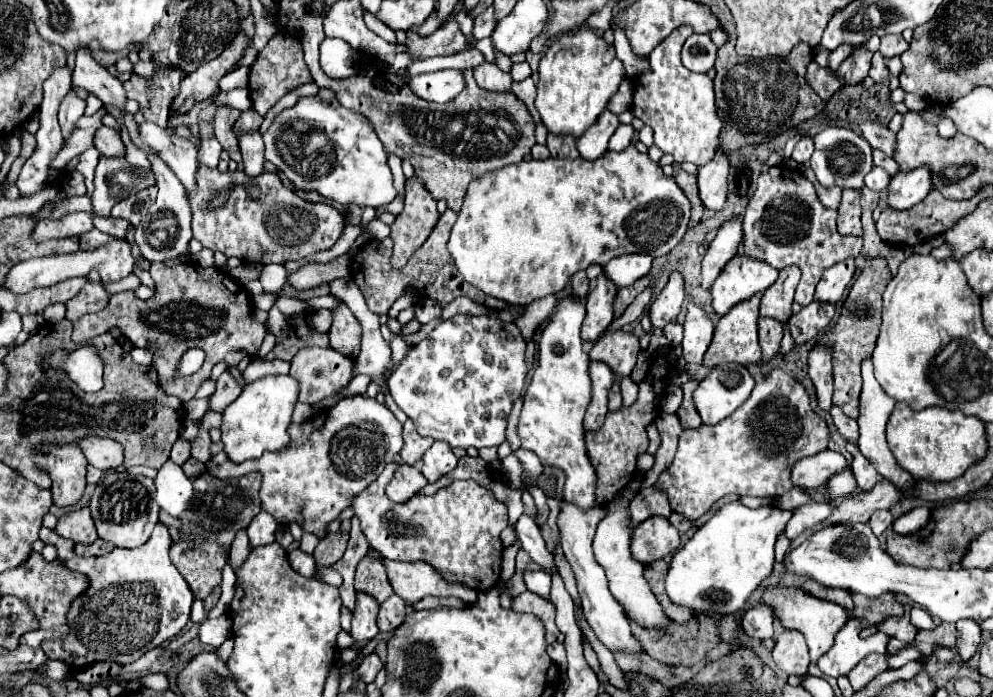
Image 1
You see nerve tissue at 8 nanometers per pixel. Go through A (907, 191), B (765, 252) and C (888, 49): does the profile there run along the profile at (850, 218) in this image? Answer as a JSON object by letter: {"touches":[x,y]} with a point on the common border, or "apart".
{"A":"apart","B":{"touches":[839,229]},"C":"apart"}

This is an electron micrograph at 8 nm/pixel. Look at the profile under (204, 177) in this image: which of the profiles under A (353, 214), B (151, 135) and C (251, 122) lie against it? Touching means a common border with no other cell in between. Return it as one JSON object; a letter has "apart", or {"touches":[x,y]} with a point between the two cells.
{"A":{"touches":[338,212]},"B":{"touches":[196,181]},"C":"apart"}

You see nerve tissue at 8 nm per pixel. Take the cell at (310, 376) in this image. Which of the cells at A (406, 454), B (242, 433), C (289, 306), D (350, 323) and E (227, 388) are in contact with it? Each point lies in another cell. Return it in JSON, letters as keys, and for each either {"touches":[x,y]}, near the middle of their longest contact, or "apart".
{"A":"apart","B":{"touches":[297,383]},"C":"apart","D":{"touches":[342,352]},"E":"apart"}

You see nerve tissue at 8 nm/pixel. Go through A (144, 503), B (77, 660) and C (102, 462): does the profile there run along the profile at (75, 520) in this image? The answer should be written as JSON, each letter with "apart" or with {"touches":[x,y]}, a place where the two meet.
{"A":{"touches":[93,521]},"B":{"touches":[64,536]},"C":"apart"}

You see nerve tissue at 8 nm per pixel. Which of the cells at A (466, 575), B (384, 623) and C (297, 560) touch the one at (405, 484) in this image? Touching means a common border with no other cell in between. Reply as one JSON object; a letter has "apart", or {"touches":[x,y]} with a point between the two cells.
{"A":{"touches":[386,487]},"B":"apart","C":"apart"}

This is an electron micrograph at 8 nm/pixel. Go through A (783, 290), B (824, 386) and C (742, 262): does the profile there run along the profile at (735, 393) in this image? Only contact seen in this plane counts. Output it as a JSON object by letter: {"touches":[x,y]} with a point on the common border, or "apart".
{"A":"apart","B":"apart","C":"apart"}

